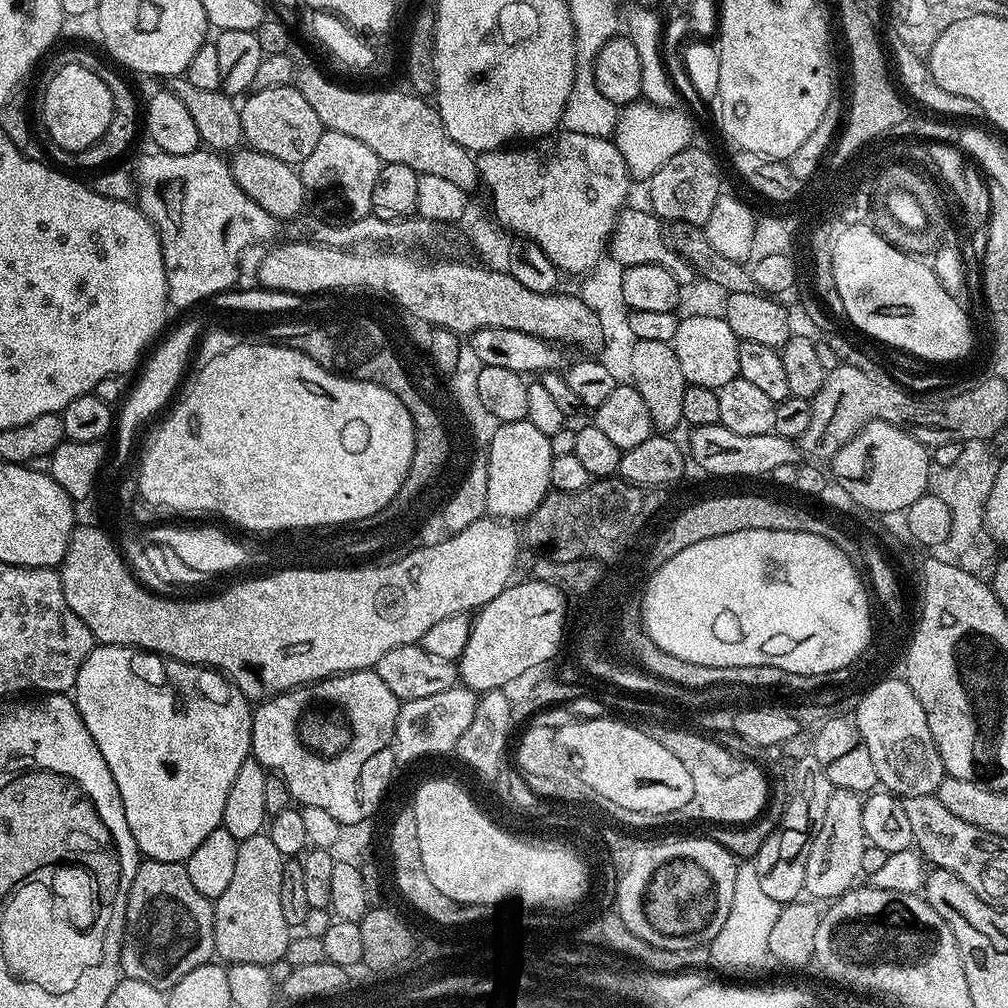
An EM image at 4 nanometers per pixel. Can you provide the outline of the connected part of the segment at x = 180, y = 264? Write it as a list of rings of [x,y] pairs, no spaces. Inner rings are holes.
[[[159,150],[151,151],[137,162],[136,172],[134,168],[134,196],[138,207],[151,218],[152,225],[160,234],[160,244],[164,248],[169,305],[173,309],[192,308],[199,300],[208,302],[220,292],[229,291],[228,272],[235,270],[240,252],[255,244],[267,245],[275,241],[278,221],[275,216],[262,210],[262,206],[258,206],[254,198],[246,195],[238,182],[234,182],[229,161],[223,155],[211,150],[197,150],[177,156]]]

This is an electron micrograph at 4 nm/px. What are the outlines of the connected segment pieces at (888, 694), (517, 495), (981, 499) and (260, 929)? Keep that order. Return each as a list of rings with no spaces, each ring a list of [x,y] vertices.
[[[903,678],[876,684],[856,704],[854,719],[874,762],[877,781],[893,796],[930,796],[944,781],[942,754],[930,734],[930,722],[922,702]]]
[[[529,420],[500,424],[488,444],[488,481],[486,482],[486,508],[493,517],[509,522],[527,518],[546,498],[552,488],[550,462],[552,461],[549,436],[542,434]]]
[[[970,440],[954,466],[933,467],[928,476],[931,495],[942,498],[950,509],[950,538],[934,550],[935,559],[950,562],[950,566],[958,566],[958,570],[966,570],[966,574],[974,574],[974,578],[985,582],[991,581],[998,559],[998,545],[984,527],[986,502],[990,498],[990,490],[994,490],[998,467],[997,457],[992,457],[988,447],[983,440]]]
[[[267,834],[239,841],[230,886],[215,897],[212,909],[215,955],[221,961],[228,964],[270,965],[284,959],[290,939],[290,929],[282,914],[282,870],[285,859]]]

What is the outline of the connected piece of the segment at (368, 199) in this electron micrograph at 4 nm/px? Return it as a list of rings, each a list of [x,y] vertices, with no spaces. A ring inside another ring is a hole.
[[[325,130],[318,138],[318,146],[298,165],[298,171],[305,189],[309,193],[324,192],[327,188],[337,188],[342,199],[348,203],[347,215],[353,220],[373,215],[374,182],[378,179],[378,170],[382,161],[366,142],[350,138],[350,134],[338,134]]]

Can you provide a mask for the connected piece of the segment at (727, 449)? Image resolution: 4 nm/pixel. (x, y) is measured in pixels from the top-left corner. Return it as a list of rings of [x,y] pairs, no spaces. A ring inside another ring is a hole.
[[[722,423],[714,426],[698,426],[691,429],[686,448],[690,453],[690,460],[697,464],[704,472],[712,476],[736,476],[735,478],[768,478],[778,466],[787,464],[799,465],[802,460],[799,443],[790,437],[779,436],[771,431],[766,434],[734,434],[734,430],[726,430]]]

